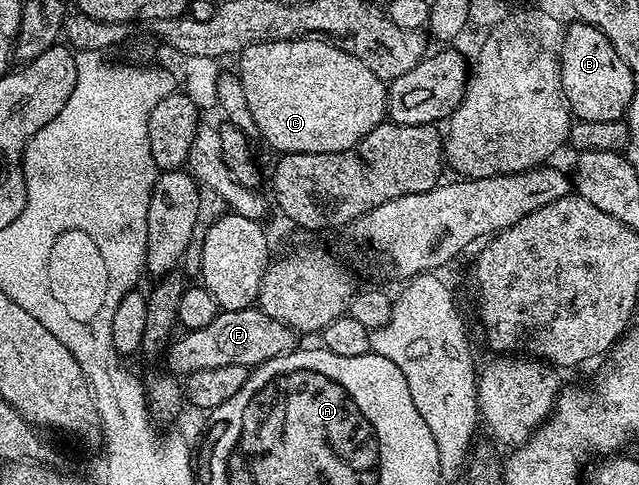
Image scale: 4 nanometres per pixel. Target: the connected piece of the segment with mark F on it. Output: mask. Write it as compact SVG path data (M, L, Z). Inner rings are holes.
M257 306L245 307L239 311L219 310L218 316L204 329L186 331L180 335L169 344L164 355L165 370L178 377L185 377L191 371L220 369L228 365L253 369L266 359L285 355L296 347L294 328L268 317L268 313Z

